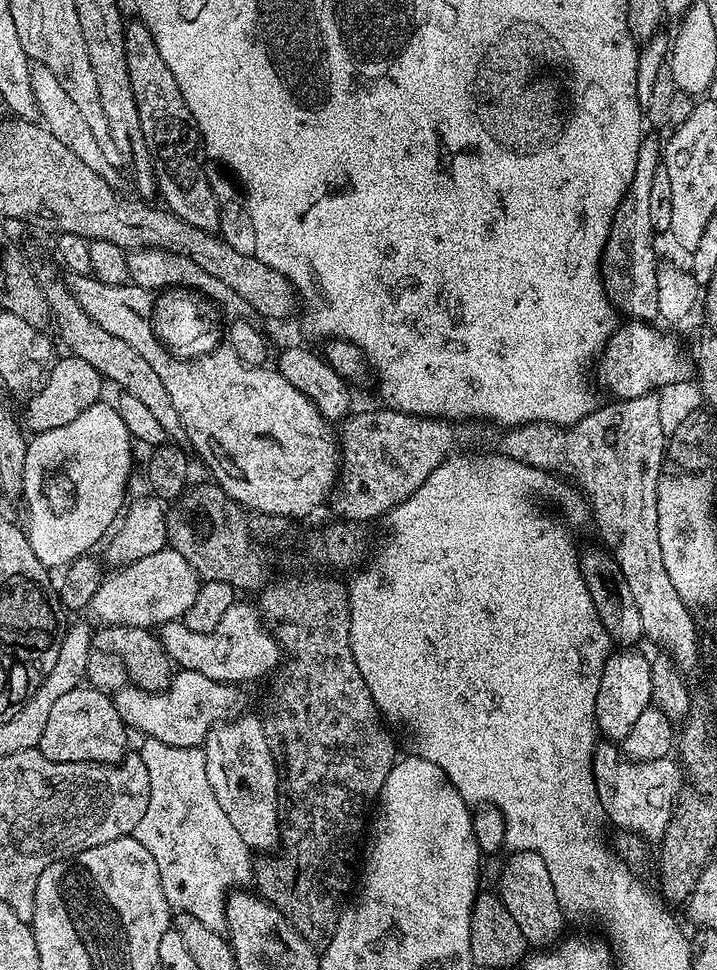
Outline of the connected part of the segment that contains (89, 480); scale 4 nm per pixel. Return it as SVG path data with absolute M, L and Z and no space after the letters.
M98 402L82 410L82 414L78 414L74 422L66 422L66 426L35 433L28 440L22 493L22 529L28 537L30 550L34 550L38 562L42 562L46 569L63 569L80 556L91 553L91 548L109 535L125 507L124 487L127 486L128 475L132 472L134 441L126 422L122 422L119 411L113 405L111 408L104 403Z

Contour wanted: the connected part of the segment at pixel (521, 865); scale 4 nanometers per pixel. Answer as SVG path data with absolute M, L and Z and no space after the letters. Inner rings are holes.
M513 851L510 855L498 878L497 895L531 947L551 947L563 937L567 917L558 902L550 872L542 856L533 851Z

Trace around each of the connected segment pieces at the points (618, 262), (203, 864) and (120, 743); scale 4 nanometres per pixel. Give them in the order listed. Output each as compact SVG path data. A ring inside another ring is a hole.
M644 139L638 150L638 166L634 166L634 178L630 178L626 194L622 202L618 202L618 210L614 210L612 225L608 227L608 237L604 243L604 252L600 256L600 275L609 300L623 315L624 312L628 315L625 317L636 322L652 322L660 315L656 248L652 245L654 233L650 222L650 189L654 174L661 171L661 168L661 141ZM632 252L640 252L641 258L644 259L637 268L632 265Z
M151 738L143 742L138 755L150 778L150 794L135 838L154 857L169 905L176 912L198 918L212 932L227 933L228 897L233 889L247 885L244 883L254 876L254 860L248 857L250 850L242 842L242 834L226 818L222 806L218 806L214 790L210 790L203 747L170 746Z
M81 686L62 694L42 730L39 750L54 762L82 762L83 764L119 764L129 755L129 729L118 714L116 701L107 692L100 692L91 686Z

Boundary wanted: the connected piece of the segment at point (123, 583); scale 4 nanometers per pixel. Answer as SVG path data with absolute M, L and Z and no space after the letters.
M170 546L158 550L157 553L150 554L148 557L138 558L132 564L125 564L110 571L103 577L98 586L97 593L94 594L90 603L90 613L100 626L110 624L135 624L137 628L151 629L157 622L167 622L170 620L180 620L186 610L194 602L198 594L202 580L196 575L196 571Z

